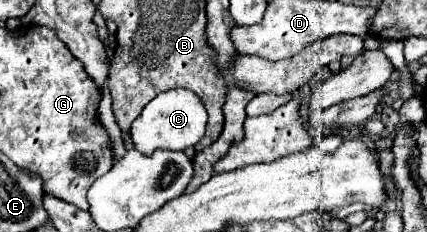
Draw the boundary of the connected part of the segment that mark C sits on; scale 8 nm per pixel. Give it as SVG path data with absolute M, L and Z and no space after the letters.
M173 88L167 92L157 94L139 114L139 118L131 126L131 138L135 144L135 150L143 154L151 154L157 148L163 150L185 150L189 146L195 146L205 136L207 126L207 110L197 94L191 94L191 90Z

